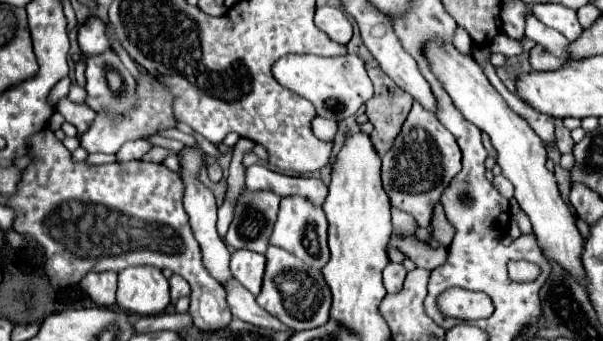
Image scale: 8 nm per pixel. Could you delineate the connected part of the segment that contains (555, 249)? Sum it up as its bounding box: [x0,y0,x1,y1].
[425,43,585,285]

